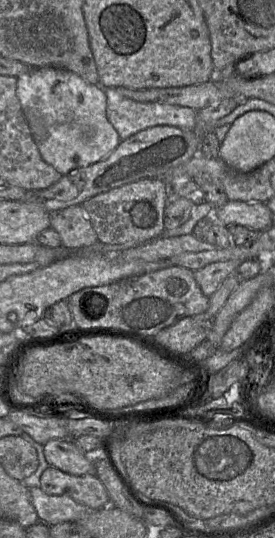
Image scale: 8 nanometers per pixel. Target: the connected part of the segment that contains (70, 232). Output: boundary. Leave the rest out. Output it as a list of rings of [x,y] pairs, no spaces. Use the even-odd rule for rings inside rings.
[[[73,205],[50,214],[50,227],[60,235],[62,246],[79,249],[98,241],[98,236],[82,205]]]

